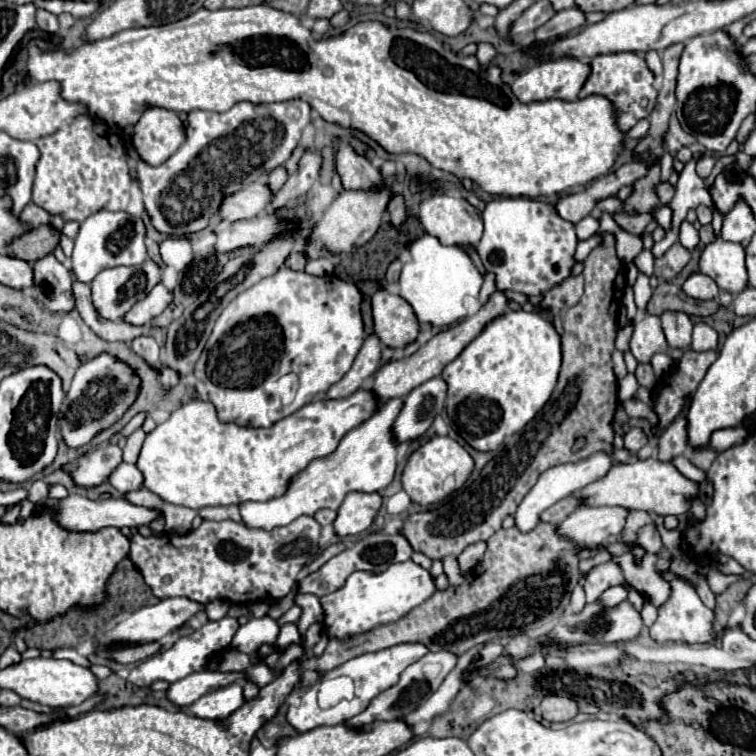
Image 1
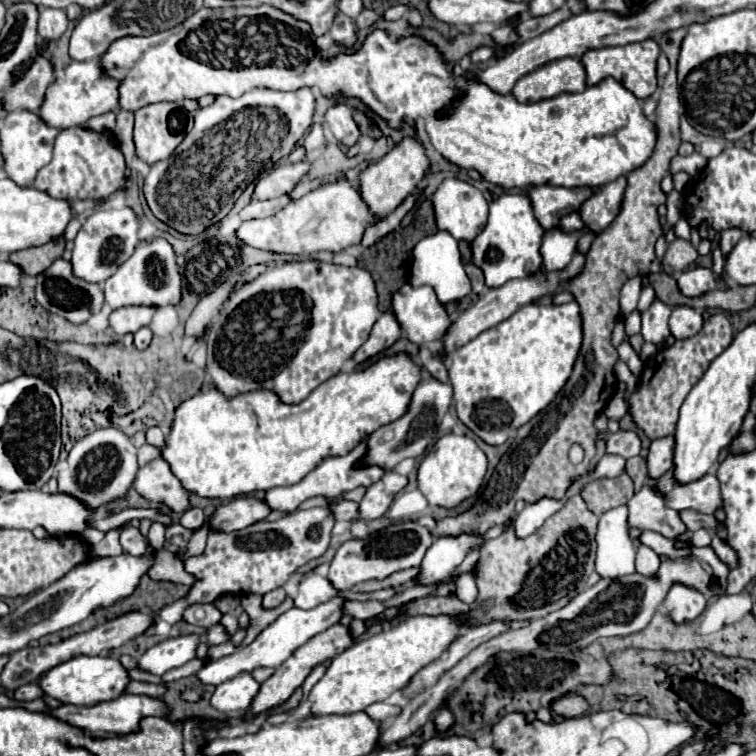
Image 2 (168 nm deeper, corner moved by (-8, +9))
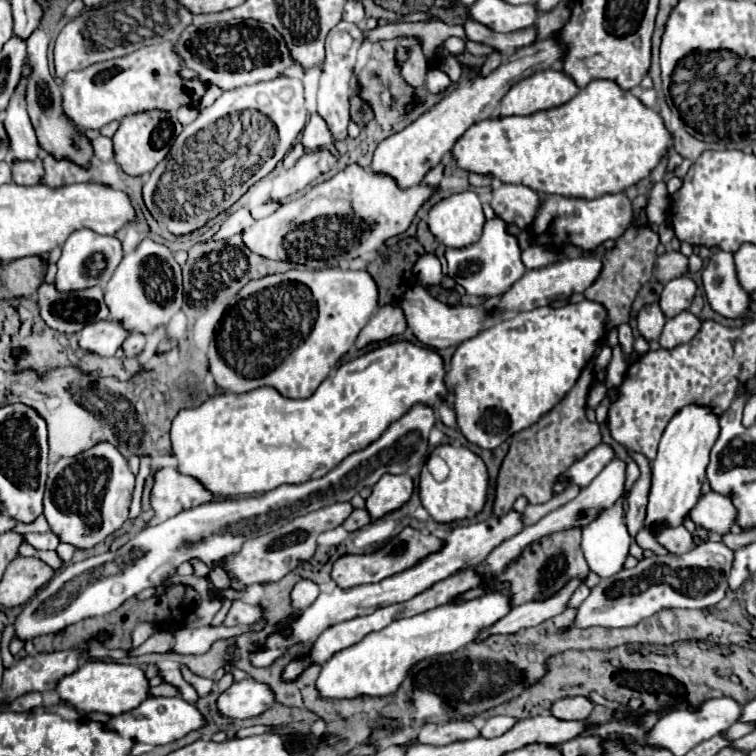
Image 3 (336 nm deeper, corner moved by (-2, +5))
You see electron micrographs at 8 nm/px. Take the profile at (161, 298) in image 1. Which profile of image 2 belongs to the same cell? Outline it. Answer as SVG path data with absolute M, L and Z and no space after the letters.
M128 306L128 308L118 308L108 314L108 326L116 336L124 334L134 334L142 326L148 326L152 320L156 308L146 308L146 306Z

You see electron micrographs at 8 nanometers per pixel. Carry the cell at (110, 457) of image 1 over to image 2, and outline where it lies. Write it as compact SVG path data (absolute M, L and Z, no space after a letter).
M118 428L96 430L78 440L70 450L68 466L58 472L58 492L76 496L76 500L80 500L92 512L96 512L102 506L124 498L136 480L136 472L136 448L130 442L130 438Z

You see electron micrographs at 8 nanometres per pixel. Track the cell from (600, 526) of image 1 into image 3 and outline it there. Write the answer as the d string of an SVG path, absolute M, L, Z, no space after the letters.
M654 524L650 526L654 538L672 554L684 554L694 548L692 534L684 526L668 526L668 524Z

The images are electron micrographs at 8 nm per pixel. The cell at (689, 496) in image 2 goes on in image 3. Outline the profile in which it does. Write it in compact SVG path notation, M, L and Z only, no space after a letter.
M714 490L700 496L696 506L690 510L690 518L716 534L726 534L730 530L730 524L734 524L734 506L730 500Z

